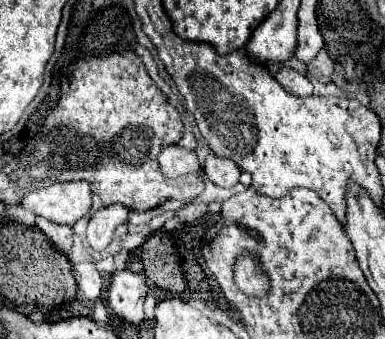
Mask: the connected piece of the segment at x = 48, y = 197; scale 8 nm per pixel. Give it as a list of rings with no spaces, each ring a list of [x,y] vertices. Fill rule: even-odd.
[[[61,182],[27,194],[23,198],[23,208],[55,224],[73,226],[91,210],[91,196],[89,182]]]

